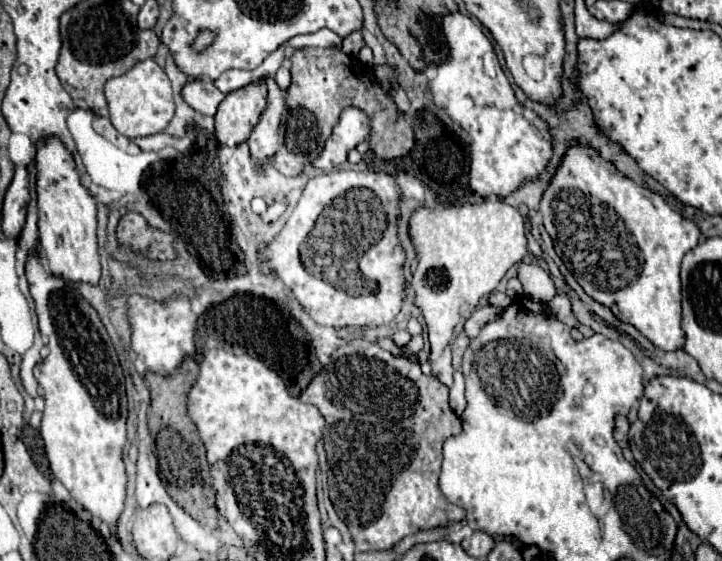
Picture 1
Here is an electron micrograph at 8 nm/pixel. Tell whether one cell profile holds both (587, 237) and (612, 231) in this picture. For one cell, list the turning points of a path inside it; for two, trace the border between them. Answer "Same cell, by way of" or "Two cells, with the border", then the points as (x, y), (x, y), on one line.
Same cell, by way of (591, 237)

